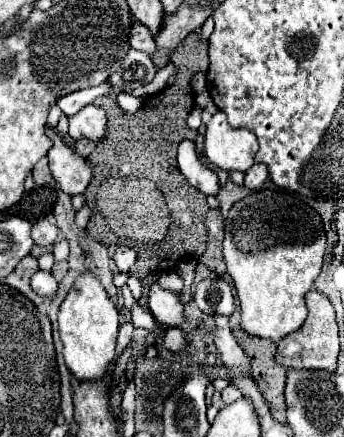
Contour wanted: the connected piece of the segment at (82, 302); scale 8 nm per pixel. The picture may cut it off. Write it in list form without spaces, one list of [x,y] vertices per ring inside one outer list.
[[[88,271],[80,273],[58,311],[58,331],[64,345],[64,359],[76,379],[100,379],[104,375],[114,357],[118,327],[118,309],[108,299],[102,283]]]

